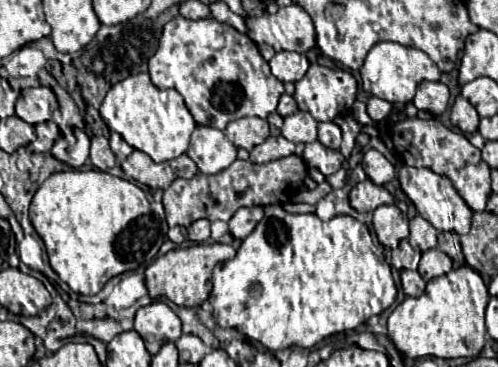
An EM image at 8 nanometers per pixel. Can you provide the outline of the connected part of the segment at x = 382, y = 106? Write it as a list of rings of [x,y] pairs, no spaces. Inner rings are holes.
[[[370,98],[368,100],[368,116],[374,120],[374,122],[380,122],[384,118],[388,118],[392,112],[392,104],[382,100],[382,98]]]

